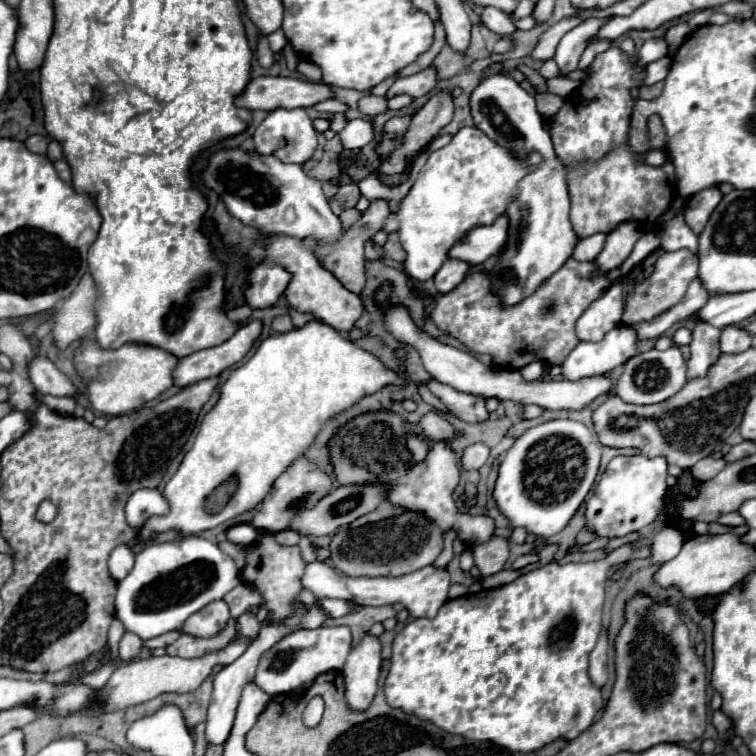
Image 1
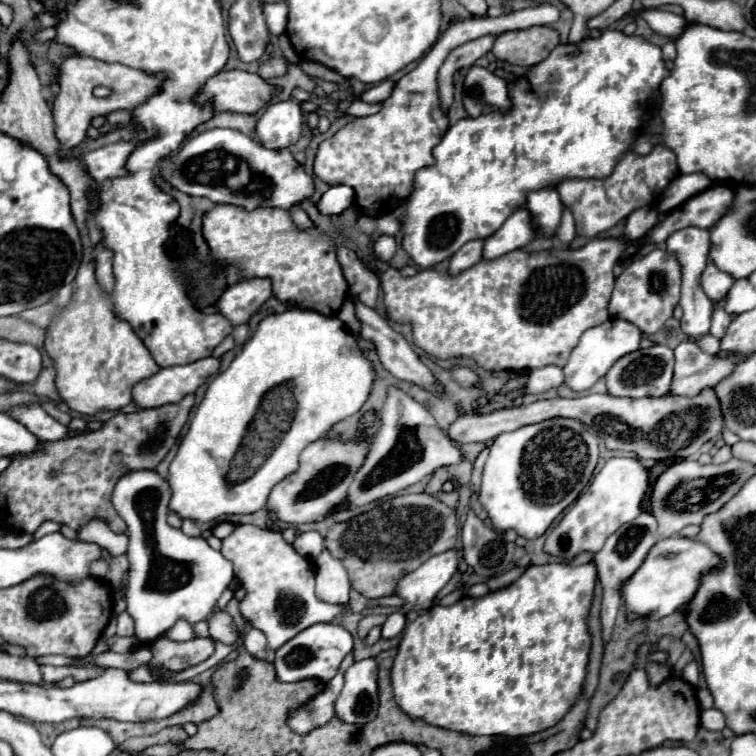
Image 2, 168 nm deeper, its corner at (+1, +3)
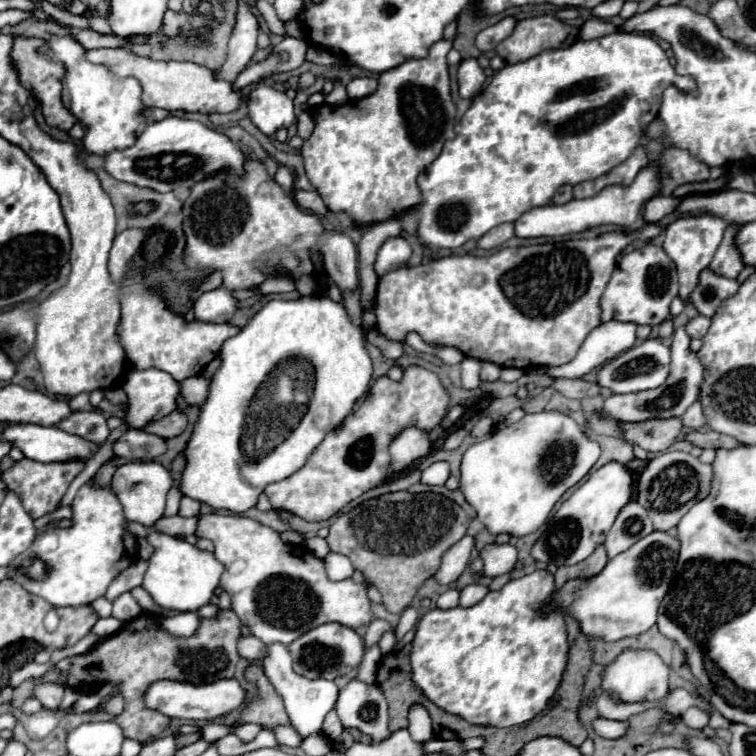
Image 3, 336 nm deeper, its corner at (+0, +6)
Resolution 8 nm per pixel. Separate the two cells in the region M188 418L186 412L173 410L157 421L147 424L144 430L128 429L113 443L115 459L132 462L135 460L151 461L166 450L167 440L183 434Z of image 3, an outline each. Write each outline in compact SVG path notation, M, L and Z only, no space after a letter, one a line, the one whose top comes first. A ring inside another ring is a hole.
M179 409L173 410L169 415L165 415L157 421L147 424L144 431L152 433L153 436L163 437L165 440L172 440L183 434L186 429L188 418L186 412Z
M128 429L113 443L115 459L132 462L135 460L151 461L165 452L167 440L153 436L142 429Z

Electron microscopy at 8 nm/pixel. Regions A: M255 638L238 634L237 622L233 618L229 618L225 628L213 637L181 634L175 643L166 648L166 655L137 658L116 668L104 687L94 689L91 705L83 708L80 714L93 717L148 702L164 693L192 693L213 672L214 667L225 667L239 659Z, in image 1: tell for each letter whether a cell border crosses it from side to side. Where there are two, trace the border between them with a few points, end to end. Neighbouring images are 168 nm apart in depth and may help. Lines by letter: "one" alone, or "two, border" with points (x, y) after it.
A: two, border (237, 634), (221, 648), (205, 652), (196, 657), (167, 654)

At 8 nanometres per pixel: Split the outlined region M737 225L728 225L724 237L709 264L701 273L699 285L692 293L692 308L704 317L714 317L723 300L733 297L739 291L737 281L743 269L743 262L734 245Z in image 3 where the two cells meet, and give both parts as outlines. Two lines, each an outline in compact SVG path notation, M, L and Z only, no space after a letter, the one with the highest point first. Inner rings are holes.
M728 225L724 237L709 264L708 269L717 276L736 279L743 269L743 262L734 245L734 237L739 230L737 225Z
M710 269L701 273L699 285L692 293L692 308L704 317L714 317L723 300L733 297L739 291L737 279L717 276Z

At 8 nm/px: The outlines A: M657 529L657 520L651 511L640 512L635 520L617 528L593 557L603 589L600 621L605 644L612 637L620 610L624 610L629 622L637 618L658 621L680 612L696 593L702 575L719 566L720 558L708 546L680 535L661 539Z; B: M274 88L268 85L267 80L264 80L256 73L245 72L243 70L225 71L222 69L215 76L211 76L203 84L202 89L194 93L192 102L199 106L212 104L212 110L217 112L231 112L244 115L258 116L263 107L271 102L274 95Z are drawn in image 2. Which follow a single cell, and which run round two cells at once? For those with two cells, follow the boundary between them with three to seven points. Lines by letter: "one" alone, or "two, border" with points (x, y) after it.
A: two, border (660, 538), (647, 551), (643, 561), (619, 587), (622, 609)
B: one

